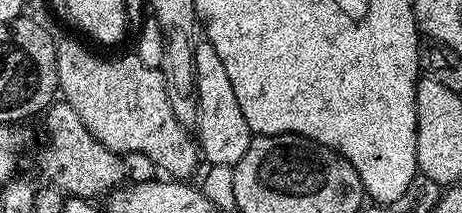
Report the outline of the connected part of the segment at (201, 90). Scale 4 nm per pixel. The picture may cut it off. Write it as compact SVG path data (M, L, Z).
M206 40L200 42L200 46L198 43L194 47L197 116L193 130L197 135L202 157L206 161L208 158L215 166L234 168L241 156L245 156L253 135L249 124L245 124L241 104L237 104L233 84L229 84L229 75L225 73L225 64L221 64L221 56L217 56L217 48L213 48Z

